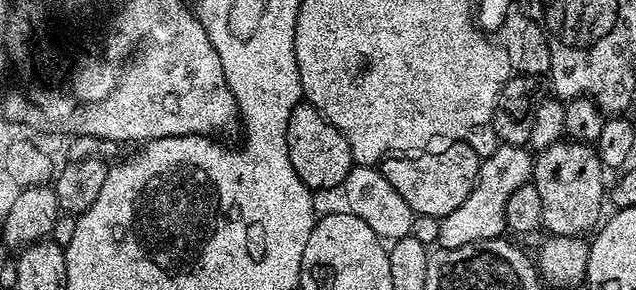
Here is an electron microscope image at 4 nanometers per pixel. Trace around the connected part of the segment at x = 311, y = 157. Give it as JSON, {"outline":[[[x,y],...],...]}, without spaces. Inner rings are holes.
{"outline":[[[298,103],[291,111],[291,119],[287,123],[287,155],[291,159],[291,167],[295,167],[295,175],[299,175],[311,191],[340,190],[355,164],[344,135],[308,103]]]}

